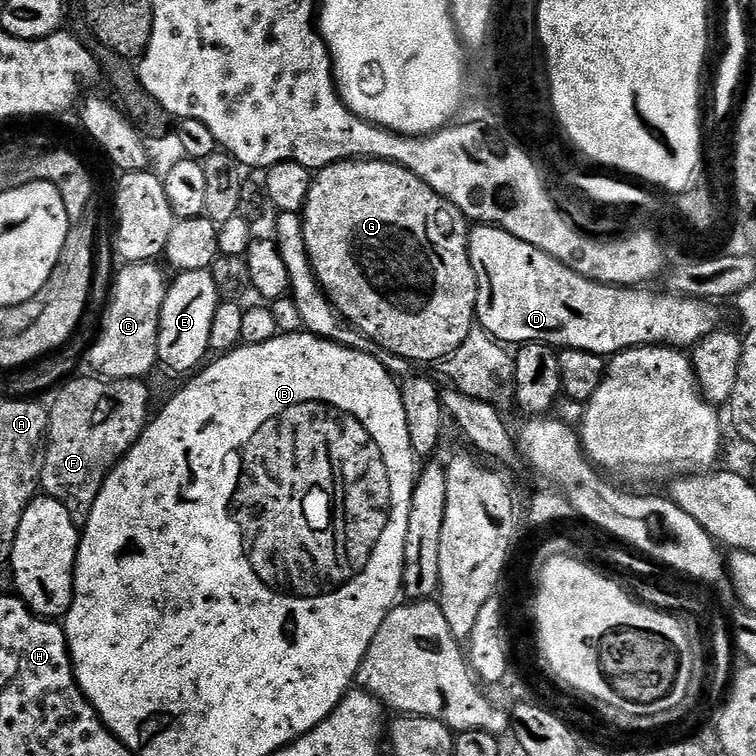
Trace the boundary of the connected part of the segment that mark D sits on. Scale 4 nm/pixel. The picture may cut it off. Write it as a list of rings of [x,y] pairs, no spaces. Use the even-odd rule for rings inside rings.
[[[476,224],[469,231],[468,253],[478,282],[477,321],[492,339],[504,346],[551,344],[557,350],[573,348],[611,358],[628,348],[663,346],[688,350],[721,327],[715,303],[677,296],[667,290],[647,292],[649,289],[644,286],[599,284],[495,224]]]

